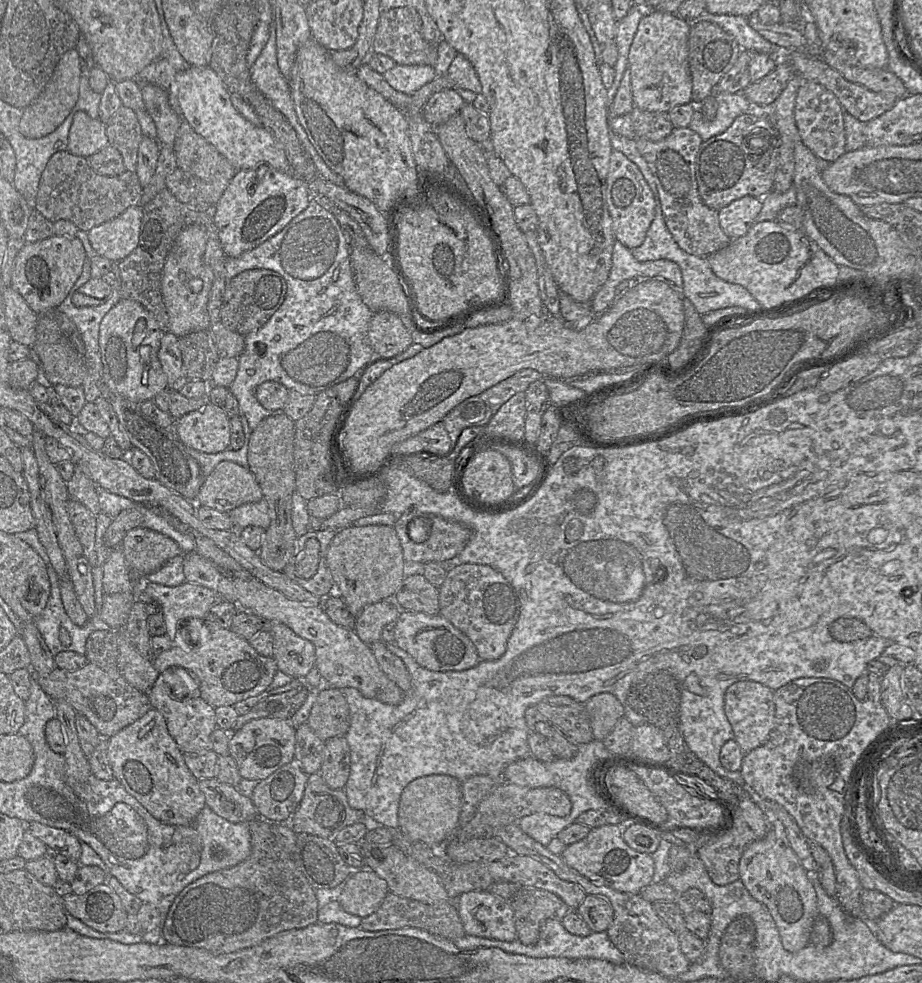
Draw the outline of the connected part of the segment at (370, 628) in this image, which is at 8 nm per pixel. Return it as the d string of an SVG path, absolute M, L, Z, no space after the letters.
M394 596L366 606L356 617L355 633L366 644L381 640L383 627L395 622L402 609Z

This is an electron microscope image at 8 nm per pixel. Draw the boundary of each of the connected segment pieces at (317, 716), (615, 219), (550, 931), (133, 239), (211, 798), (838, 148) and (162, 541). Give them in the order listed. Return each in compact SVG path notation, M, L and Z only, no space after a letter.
M324 686L312 706L307 724L322 741L345 736L350 726L350 712L342 691Z
M614 149L610 155L606 178L606 201L615 240L628 249L640 246L655 216L654 195L637 165Z
M547 919L541 923L539 939L534 945L524 945L518 939L512 942L505 942L482 938L477 936L465 935L462 938L453 940L454 945L460 949L477 949L477 948L499 948L507 953L525 955L532 958L549 958L559 957L568 959L592 958L604 960L613 964L622 964L625 962L621 952L609 939L606 931L591 933L589 936L581 937L572 935L558 920Z
M127 208L119 216L88 231L89 242L97 255L117 263L138 245L143 208Z
M216 778L200 779L199 789L204 794L206 806L229 822L249 823L259 817L251 797L242 795L234 786Z
M803 82L797 93L794 115L801 141L817 158L832 163L846 152L844 109L837 97L823 85Z
M142 526L130 530L124 536L121 549L139 590L145 576L160 569L168 560L183 554L173 539Z

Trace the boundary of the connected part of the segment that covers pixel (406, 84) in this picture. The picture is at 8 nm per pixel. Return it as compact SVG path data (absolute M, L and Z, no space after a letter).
M399 65L383 74L385 80L397 91L412 94L432 82L437 74L431 65Z

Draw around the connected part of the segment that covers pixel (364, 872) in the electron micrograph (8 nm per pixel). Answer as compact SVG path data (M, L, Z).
M367 868L354 870L344 882L338 901L346 912L365 918L381 906L389 888L386 881L374 871Z

